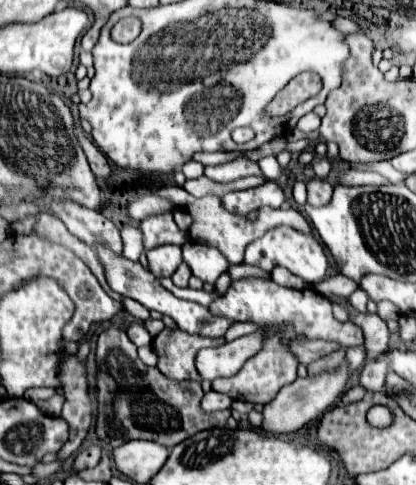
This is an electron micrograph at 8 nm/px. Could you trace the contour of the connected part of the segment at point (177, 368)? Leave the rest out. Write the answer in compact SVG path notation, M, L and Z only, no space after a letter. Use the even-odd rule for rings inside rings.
M163 328L163 332L153 338L159 356L157 368L173 380L201 380L195 368L197 352L207 346L221 346L223 342L223 338L201 338L197 334L185 334L179 328Z

